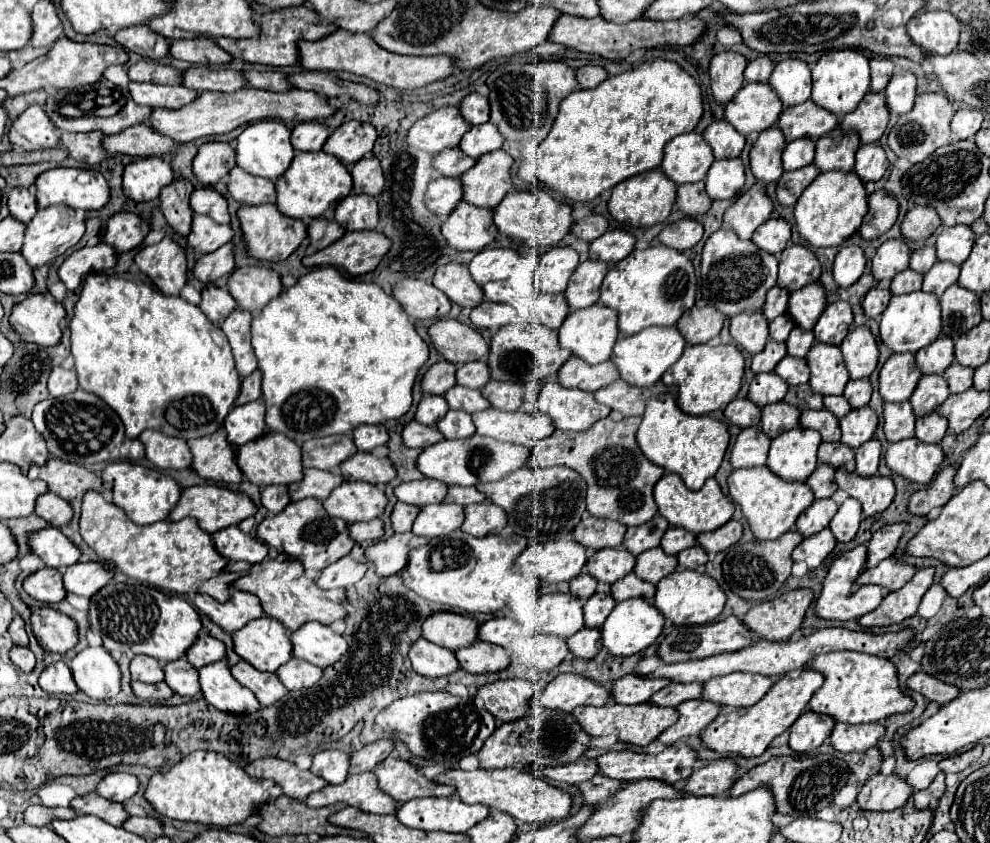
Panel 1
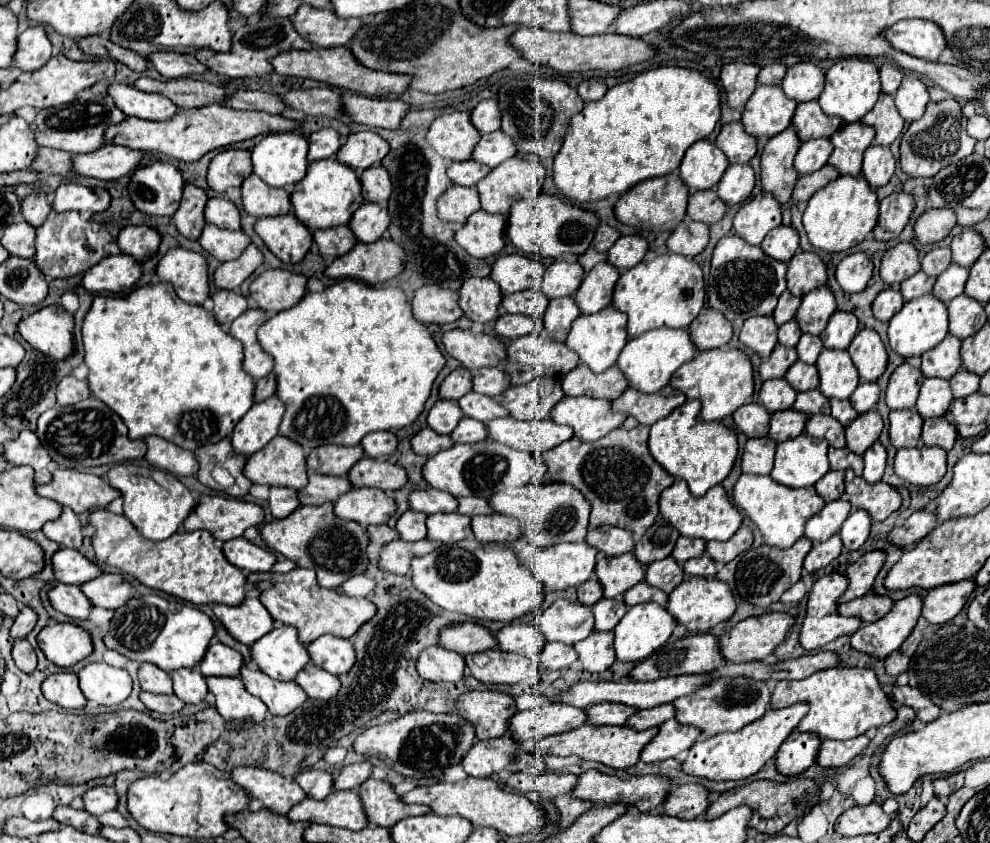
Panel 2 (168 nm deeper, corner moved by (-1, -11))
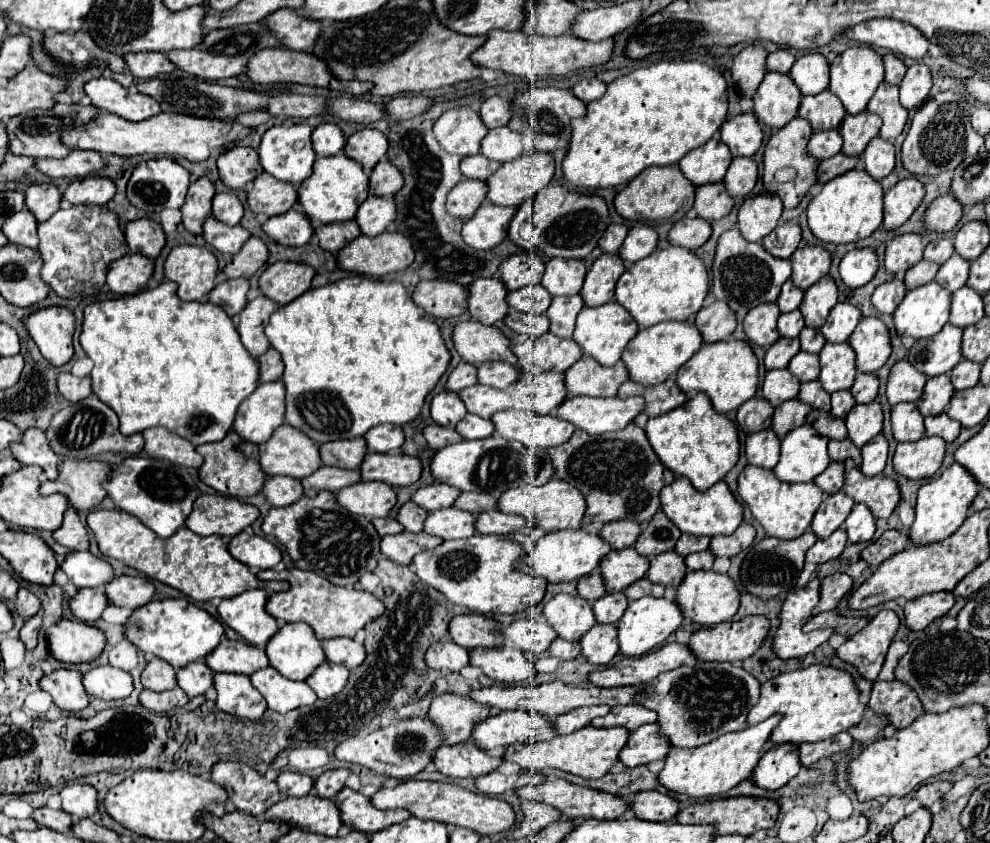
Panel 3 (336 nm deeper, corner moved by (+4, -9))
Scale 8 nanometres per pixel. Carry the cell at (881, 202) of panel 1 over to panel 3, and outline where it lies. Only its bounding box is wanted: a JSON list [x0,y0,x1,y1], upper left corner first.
[883,178,923,230]

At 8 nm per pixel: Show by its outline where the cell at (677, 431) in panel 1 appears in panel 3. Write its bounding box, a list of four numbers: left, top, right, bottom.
[647,394,739,490]

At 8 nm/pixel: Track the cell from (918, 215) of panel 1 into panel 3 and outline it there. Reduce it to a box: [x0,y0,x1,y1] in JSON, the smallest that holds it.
[923,194,961,232]

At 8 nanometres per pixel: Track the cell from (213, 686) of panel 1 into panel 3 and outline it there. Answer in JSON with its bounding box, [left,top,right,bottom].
[213,674,267,720]

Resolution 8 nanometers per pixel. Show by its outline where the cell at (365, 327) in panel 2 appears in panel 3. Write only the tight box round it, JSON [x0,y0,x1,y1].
[265,276,451,444]

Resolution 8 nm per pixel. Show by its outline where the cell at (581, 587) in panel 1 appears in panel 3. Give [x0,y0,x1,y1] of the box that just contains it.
[577,570,605,600]

